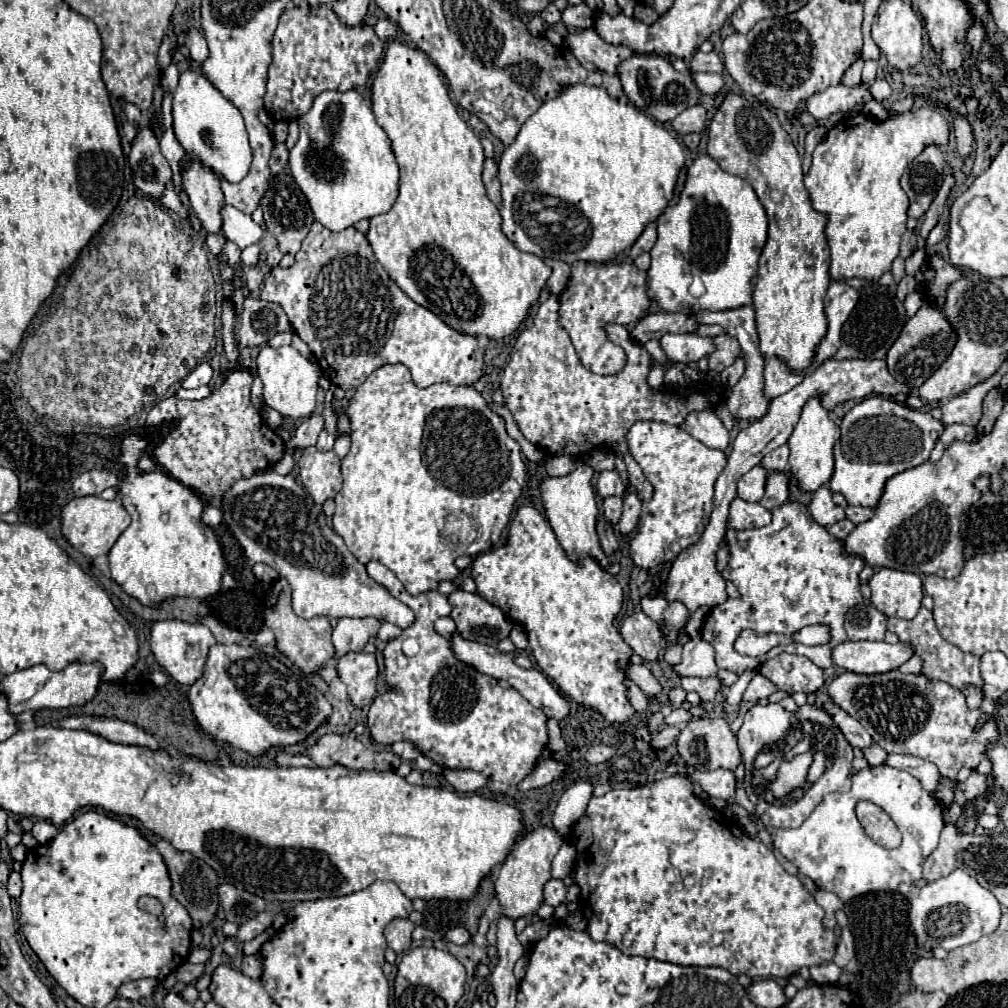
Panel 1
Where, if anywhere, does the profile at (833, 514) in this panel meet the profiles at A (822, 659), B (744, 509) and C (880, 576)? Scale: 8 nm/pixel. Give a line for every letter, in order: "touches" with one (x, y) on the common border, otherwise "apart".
A: touches (814, 519)
B: apart
C: apart

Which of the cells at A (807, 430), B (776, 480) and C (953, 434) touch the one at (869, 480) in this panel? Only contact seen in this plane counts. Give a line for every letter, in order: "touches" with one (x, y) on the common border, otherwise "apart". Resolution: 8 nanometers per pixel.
A: touches (833, 471)
B: apart
C: touches (942, 432)

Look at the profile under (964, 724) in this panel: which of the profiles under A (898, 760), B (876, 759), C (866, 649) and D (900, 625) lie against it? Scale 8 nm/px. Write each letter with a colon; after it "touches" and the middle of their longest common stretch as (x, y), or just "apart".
A: touches (922, 759)
B: touches (882, 748)
C: touches (868, 673)
D: touches (941, 680)

